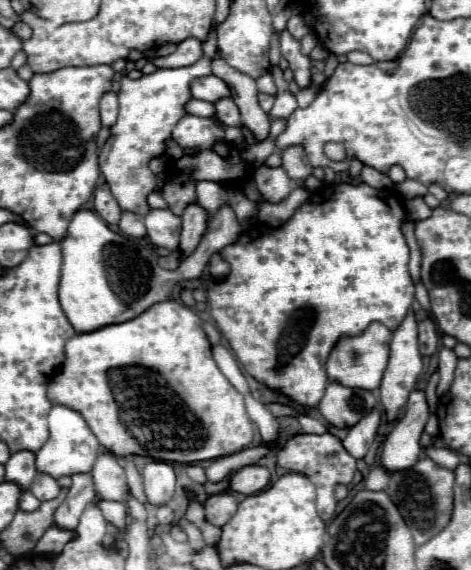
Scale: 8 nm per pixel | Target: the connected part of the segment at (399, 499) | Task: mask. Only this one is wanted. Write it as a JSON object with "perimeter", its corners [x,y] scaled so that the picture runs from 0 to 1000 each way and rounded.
{"perimeter":[[[894,804],[877,821],[830,832],[830,849],[817,860],[847,891],[847,902],[856,902],[885,958],[915,947],[953,919],[962,898],[962,846],[962,825],[936,821],[915,804]]]}

